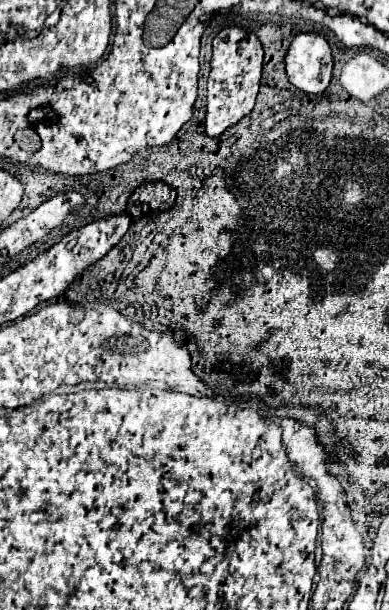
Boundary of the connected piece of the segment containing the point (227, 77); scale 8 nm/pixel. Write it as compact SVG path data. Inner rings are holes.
M228 27L214 37L214 55L210 63L212 71L208 77L208 103L204 119L208 137L220 137L228 127L236 125L242 117L250 115L260 89L262 53L264 51L256 35L240 27Z

